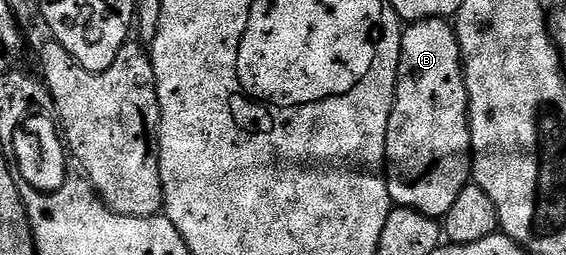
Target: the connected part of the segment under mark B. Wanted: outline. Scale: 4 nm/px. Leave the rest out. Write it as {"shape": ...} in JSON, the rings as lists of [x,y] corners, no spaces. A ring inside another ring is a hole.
{"shape":[[[447,18],[417,19],[403,28],[400,37],[400,68],[396,78],[396,100],[386,133],[386,178],[396,207],[409,207],[423,215],[443,217],[454,205],[458,193],[469,186],[472,170],[472,138],[468,124],[468,94],[460,42]]]}

